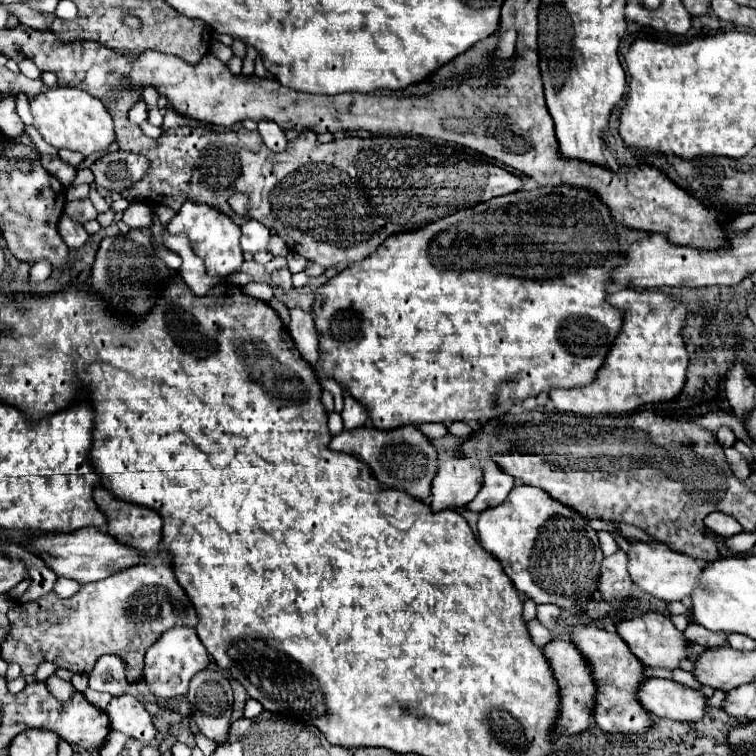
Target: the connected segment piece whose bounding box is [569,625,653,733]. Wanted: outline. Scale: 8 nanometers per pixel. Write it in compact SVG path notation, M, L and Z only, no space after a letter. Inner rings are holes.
M577 625L569 631L569 641L575 641L579 653L587 657L587 665L591 665L597 693L595 693L595 709L593 717L603 731L611 733L647 733L651 729L651 715L637 701L637 687L645 679L643 665L629 651L623 639L617 633L607 633L595 625Z

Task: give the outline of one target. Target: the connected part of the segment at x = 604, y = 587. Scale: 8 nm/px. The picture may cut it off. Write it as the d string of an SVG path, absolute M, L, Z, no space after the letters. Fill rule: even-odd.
M621 549L615 555L603 557L597 591L609 603L623 603L631 591L631 577L627 573L627 553Z

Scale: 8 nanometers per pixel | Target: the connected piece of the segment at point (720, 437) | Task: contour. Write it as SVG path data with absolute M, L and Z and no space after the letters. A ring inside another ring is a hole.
M721 427L717 434L717 441L721 443L724 449L731 447L736 442L736 437L732 430L728 427Z

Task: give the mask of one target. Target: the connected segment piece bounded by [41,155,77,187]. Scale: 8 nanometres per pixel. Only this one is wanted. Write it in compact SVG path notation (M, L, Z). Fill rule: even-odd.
M41 155L41 165L51 173L55 175L63 187L69 187L77 175L77 169L71 167L69 163L61 161L61 157L53 157L53 155Z

